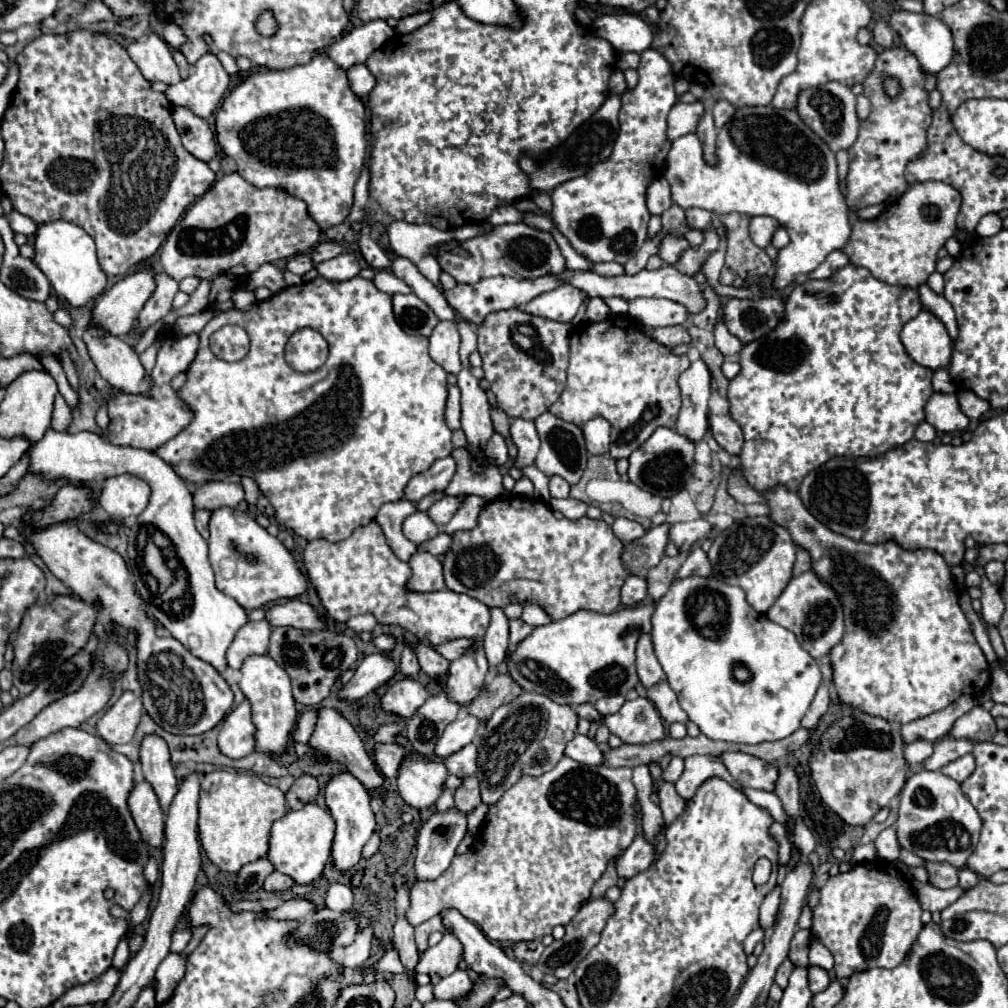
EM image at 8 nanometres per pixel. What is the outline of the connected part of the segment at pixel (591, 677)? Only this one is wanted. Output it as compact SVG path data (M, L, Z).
M636 605L600 615L580 611L560 621L534 627L508 657L510 677L524 689L548 695L562 705L596 703L606 695L626 695L638 683L634 647L640 633L650 633L652 605Z

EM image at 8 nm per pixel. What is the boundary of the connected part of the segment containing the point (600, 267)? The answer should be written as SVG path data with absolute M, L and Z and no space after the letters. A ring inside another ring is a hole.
M596 263L590 267L592 273L598 273L602 277L616 277L616 275L622 275L622 265L620 263Z

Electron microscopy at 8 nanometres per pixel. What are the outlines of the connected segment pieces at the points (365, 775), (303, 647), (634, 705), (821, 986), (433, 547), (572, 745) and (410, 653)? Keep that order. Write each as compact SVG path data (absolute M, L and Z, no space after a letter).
M318 707L316 709L316 727L314 727L314 733L312 737L308 739L308 747L318 751L318 753L324 753L328 755L330 759L342 763L346 767L348 773L352 773L366 789L370 791L378 791L384 783L382 775L378 773L376 765L372 763L372 759L368 757L366 749L364 749L364 743L360 739L360 735L356 733L356 729L336 711L336 709L328 709L328 707Z
M294 627L274 629L270 635L268 653L274 661L280 661L280 665L292 677L294 699L308 707L316 707L320 701L324 701L330 695L332 685L338 681L338 677L358 659L356 643L348 635L330 633L326 629L310 631L306 635L302 631L296 631Z
M644 697L626 701L620 707L620 711L606 715L604 723L608 725L612 735L622 739L622 743L642 745L642 743L662 741L666 737L660 713Z
M808 967L808 981L810 981L812 993L820 993L830 985L828 973L824 969L816 969L816 967Z
M440 533L440 535L436 535L432 541L422 543L418 549L428 549L430 553L444 555L444 553L450 549L450 545L452 545L452 537L450 537L450 535L446 535L446 533Z
M576 733L572 741L568 741L564 755L584 765L602 765L602 751L598 749L598 745L590 737L580 733Z
M406 645L404 651L402 651L402 661L400 661L400 671L408 677L416 677L418 671L420 671L420 665L418 665L418 659L416 659L416 653L412 649L412 645Z

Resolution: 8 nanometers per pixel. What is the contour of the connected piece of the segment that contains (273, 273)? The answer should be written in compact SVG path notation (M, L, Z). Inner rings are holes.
M266 263L262 265L258 271L254 271L250 277L248 277L248 287L250 289L258 289L258 287L268 287L272 293L280 293L286 283L284 283L284 275L282 271L272 265L272 263Z

